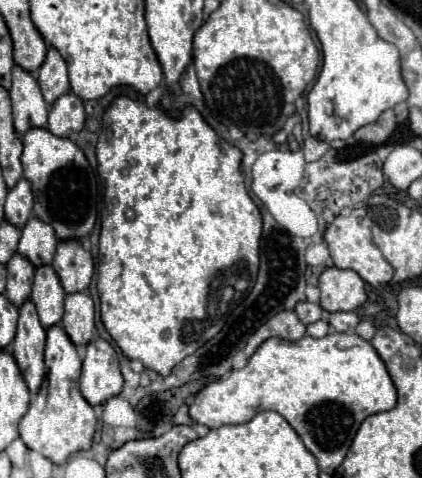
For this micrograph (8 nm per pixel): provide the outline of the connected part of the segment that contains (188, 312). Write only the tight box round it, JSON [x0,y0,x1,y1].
[96,94,262,376]

